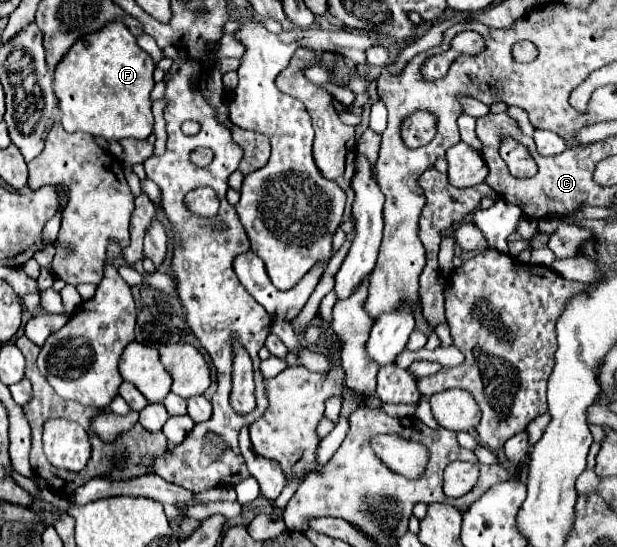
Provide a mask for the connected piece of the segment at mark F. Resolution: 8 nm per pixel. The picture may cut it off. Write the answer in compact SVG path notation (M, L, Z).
M111 21L99 31L93 31L79 41L73 43L69 53L57 63L53 73L53 91L59 99L61 111L61 125L65 131L83 131L89 135L105 137L107 141L117 141L125 137L133 139L147 139L153 131L153 113L151 113L151 99L149 93L153 89L153 59L137 45L135 37L129 33L125 23Z

